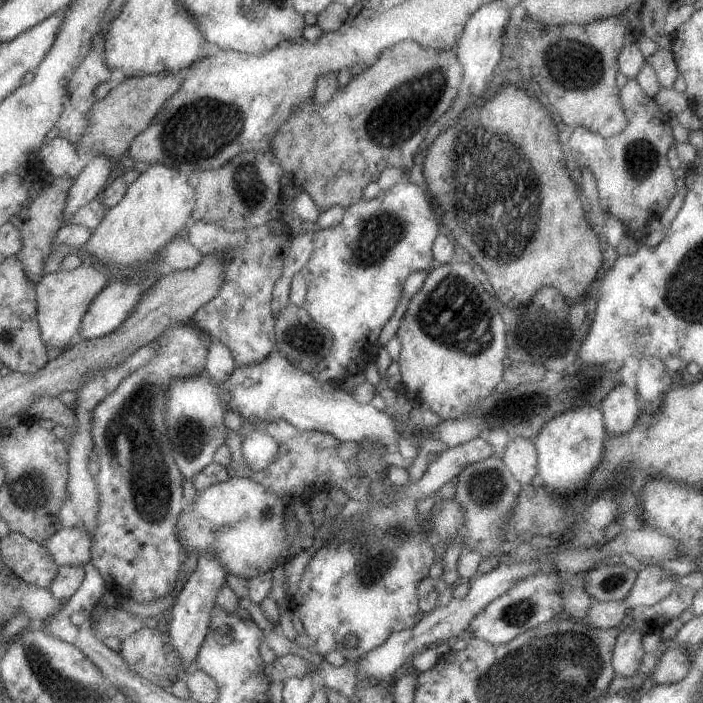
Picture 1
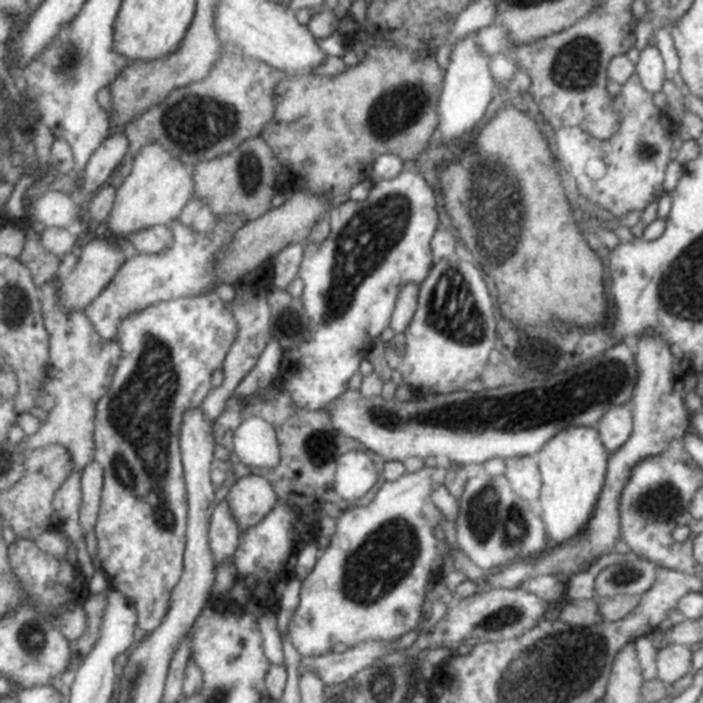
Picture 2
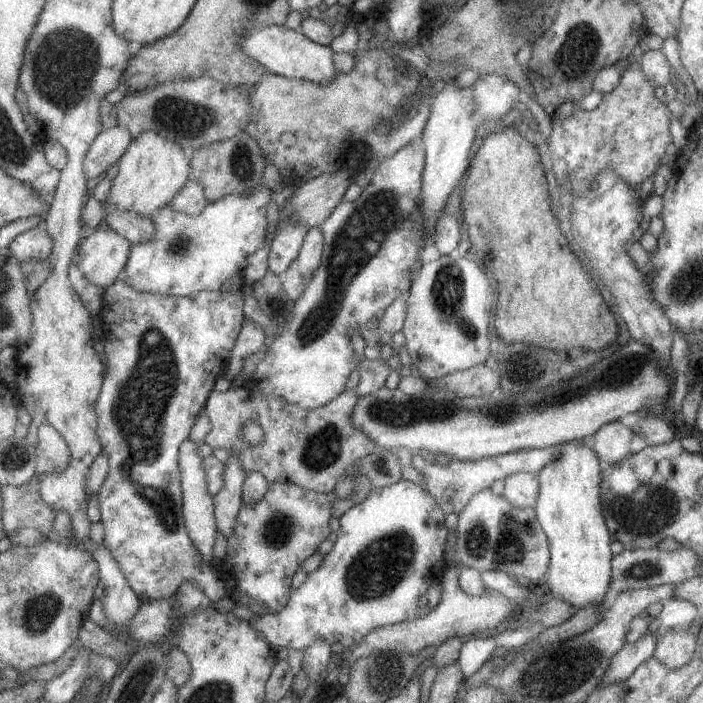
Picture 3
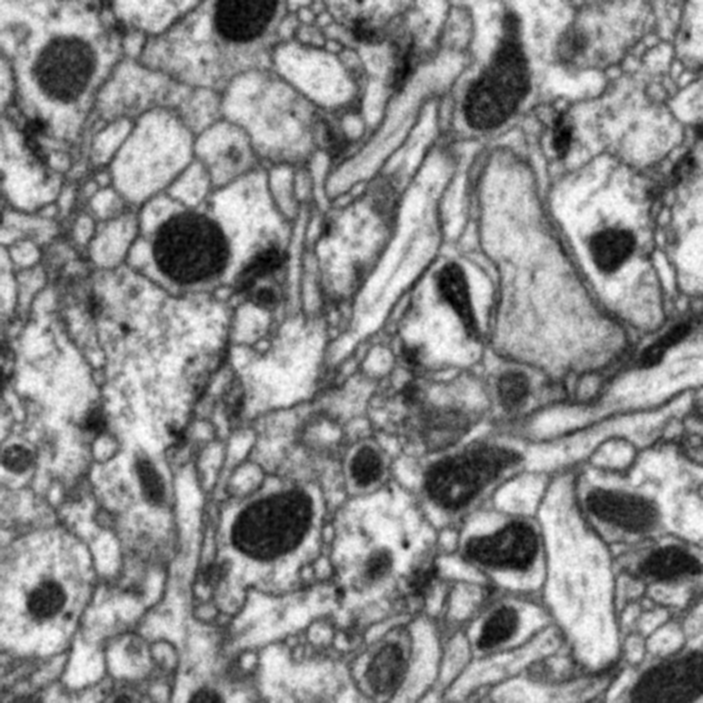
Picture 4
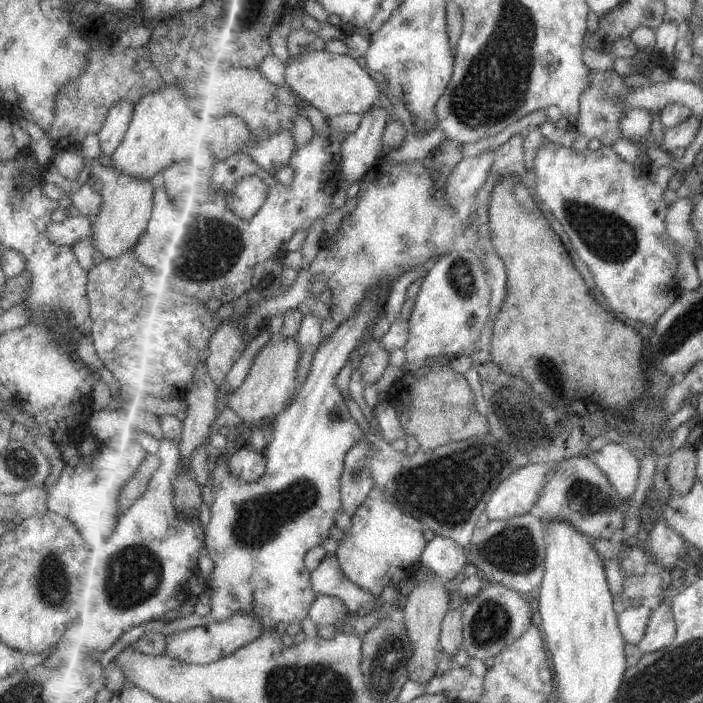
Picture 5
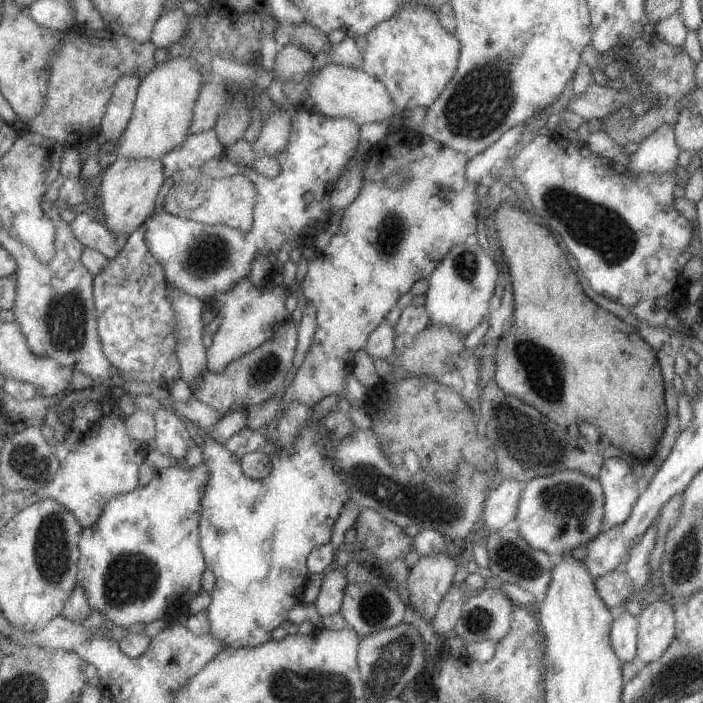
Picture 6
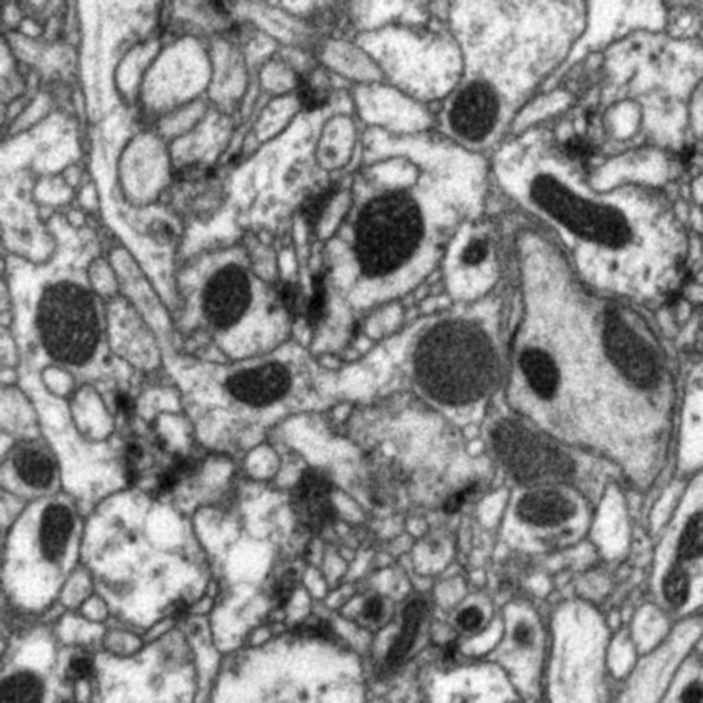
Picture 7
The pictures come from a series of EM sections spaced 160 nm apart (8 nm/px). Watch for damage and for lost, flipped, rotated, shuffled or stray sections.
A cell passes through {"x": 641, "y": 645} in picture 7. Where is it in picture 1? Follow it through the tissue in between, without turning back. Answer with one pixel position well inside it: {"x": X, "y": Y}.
{"x": 672, "y": 665}

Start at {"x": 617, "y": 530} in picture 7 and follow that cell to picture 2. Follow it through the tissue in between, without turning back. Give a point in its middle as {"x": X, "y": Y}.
{"x": 615, "y": 426}

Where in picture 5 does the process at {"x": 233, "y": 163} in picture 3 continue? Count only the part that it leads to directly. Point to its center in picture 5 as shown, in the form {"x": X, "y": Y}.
{"x": 231, "y": 135}

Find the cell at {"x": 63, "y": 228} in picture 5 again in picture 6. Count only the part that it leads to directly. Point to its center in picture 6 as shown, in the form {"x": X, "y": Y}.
{"x": 94, "y": 234}

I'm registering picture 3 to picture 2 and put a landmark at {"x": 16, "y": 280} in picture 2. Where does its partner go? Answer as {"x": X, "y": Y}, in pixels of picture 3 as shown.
{"x": 16, "y": 280}

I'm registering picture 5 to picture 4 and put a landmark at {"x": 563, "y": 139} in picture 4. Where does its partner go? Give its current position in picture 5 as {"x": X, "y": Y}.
{"x": 564, "y": 135}

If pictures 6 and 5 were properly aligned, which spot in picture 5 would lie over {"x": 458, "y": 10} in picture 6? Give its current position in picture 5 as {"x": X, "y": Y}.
{"x": 459, "y": 6}

